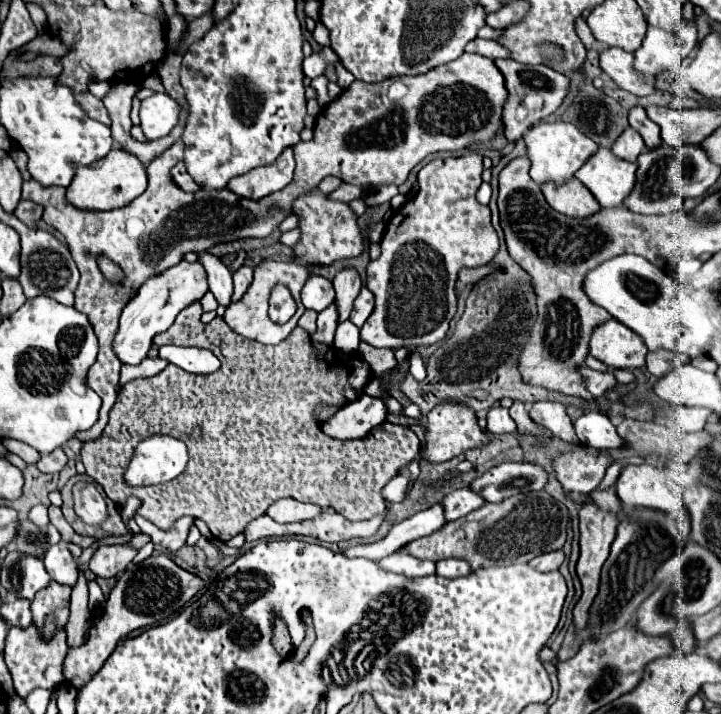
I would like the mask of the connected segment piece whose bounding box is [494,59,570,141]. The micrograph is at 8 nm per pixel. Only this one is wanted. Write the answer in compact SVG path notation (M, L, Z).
M496 59L494 63L502 71L506 79L506 89L510 95L506 101L506 109L504 109L504 135L508 141L516 141L536 121L542 121L542 117L546 119L562 105L562 101L566 99L570 91L570 77L562 75L560 71L550 69L548 65L526 67L524 63L514 63L514 59Z

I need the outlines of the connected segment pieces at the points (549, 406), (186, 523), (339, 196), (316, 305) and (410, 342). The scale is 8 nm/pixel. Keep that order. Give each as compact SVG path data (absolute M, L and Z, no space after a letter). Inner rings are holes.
M538 401L530 409L530 417L532 417L534 423L546 427L548 431L552 431L562 441L570 441L570 443L576 441L574 427L572 427L570 417L566 415L566 407L562 403L556 403L556 401Z
M136 515L134 519L136 519L136 523L138 523L140 531L142 531L142 533L146 533L146 535L150 535L152 543L162 545L164 549L168 549L168 551L172 551L172 553L174 553L174 551L178 551L178 549L182 549L182 547L186 545L186 537L188 537L190 525L194 523L194 517L183 516L174 523L174 527L172 527L172 529L162 531L162 529L154 527L150 521L146 521L144 517L138 517L138 515Z
M342 183L332 195L328 195L332 201L340 201L340 203L350 203L352 199L358 199L362 195L362 191L358 187L352 187L348 183Z
M310 273L306 281L308 283L302 287L302 303L304 303L304 307L314 309L314 311L326 309L334 301L332 281L328 281L322 275L314 275L314 273Z
M476 153L462 155L462 157L448 157L448 159L434 159L434 161L430 161L428 165L424 165L418 171L420 191L416 193L416 197L412 197L410 201L406 201L400 207L400 211L396 211L390 217L390 221L386 225L386 233L384 233L384 237L380 241L382 243L382 253L380 253L380 257L376 261L370 261L368 263L368 287L376 295L376 307L374 307L372 315L368 317L368 321L360 329L360 339L362 341L366 341L366 343L370 343L374 347L392 347L392 349L396 349L396 347L412 347L414 349L414 347L420 347L420 345L434 345L434 343L438 343L438 341L442 341L446 337L448 327L450 327L450 321L452 321L452 317L456 313L456 299L458 299L456 297L456 281L458 281L460 267L464 265L464 267L473 268L486 265L492 261L494 253L500 247L498 235L496 235L496 231L492 227L492 221L490 221L490 207L480 205L476 201L476 191L478 191L478 187L482 183L482 171L484 171L484 167L482 167L482 155L476 155Z

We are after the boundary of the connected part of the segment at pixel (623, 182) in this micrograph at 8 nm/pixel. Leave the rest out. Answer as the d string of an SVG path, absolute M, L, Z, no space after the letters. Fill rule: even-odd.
M598 149L582 169L578 169L576 179L580 179L602 207L622 207L626 195L636 183L636 163L622 161L608 149Z

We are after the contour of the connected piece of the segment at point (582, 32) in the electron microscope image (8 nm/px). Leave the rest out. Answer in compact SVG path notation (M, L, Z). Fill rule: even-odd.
M581 16L576 20L575 28L578 37L580 37L580 41L582 41L586 47L592 47L592 45L596 43L596 39L594 39L590 27L588 27L586 20Z

